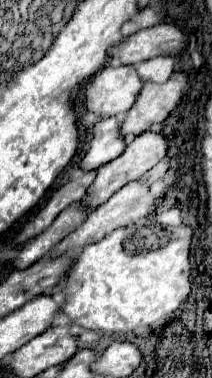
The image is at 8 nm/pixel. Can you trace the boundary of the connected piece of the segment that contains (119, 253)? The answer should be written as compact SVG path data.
M128 225L112 231L102 241L84 247L66 277L66 303L62 311L76 325L84 329L100 329L106 333L128 333L146 329L156 321L172 315L190 295L188 255L192 235L192 229L144 229Z

